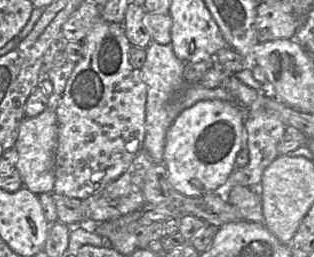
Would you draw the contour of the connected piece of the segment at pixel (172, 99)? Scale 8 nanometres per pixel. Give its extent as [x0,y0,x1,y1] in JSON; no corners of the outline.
[139,41,238,164]

